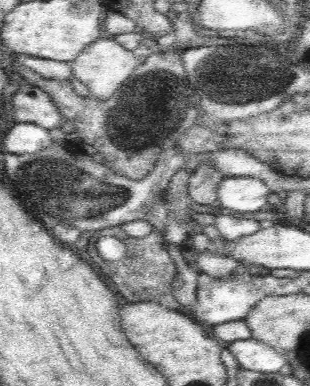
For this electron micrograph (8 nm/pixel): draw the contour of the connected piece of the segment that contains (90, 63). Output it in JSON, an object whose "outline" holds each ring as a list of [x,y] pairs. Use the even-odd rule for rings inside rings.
{"outline":[[[97,37],[72,61],[72,75],[87,85],[91,96],[97,99],[107,99],[129,79],[133,70],[141,63],[142,60],[135,56],[133,51],[125,49],[112,37]]]}

